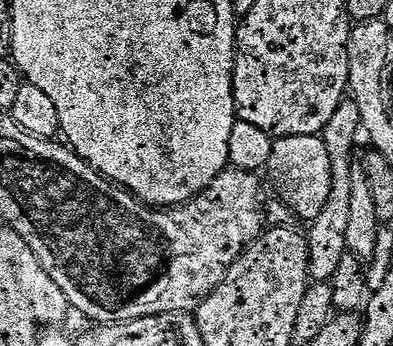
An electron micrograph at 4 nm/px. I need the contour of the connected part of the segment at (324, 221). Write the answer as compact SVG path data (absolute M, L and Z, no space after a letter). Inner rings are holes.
M344 98L341 106L329 118L329 126L321 133L325 142L325 150L329 150L329 166L333 170L333 186L329 190L329 202L325 202L325 210L317 214L315 220L310 221L306 229L307 249L309 250L308 277L315 282L329 282L340 264L341 258L348 255L345 242L345 230L349 227L349 201L353 190L351 166L355 152L355 139L361 136L361 110L353 98Z

